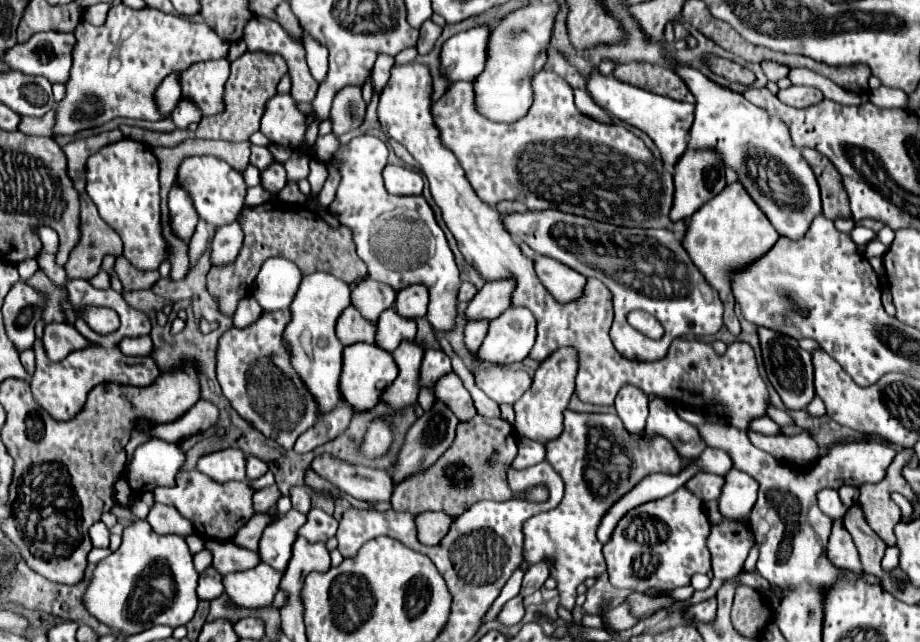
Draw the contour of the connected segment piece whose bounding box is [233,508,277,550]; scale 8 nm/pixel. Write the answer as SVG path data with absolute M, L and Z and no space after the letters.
M271 508L269 512L253 516L253 520L249 520L249 524L245 524L245 528L237 530L237 536L233 536L233 542L239 544L239 546L245 546L249 550L257 550L261 532L267 528L267 524L273 522L267 516L275 516L275 514L277 514L277 508Z

